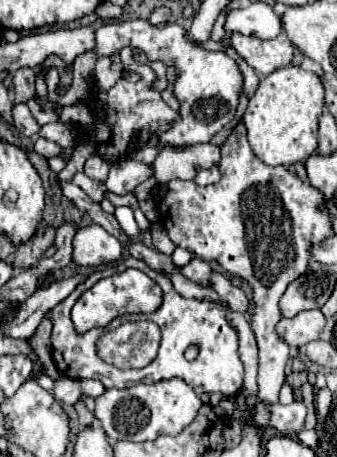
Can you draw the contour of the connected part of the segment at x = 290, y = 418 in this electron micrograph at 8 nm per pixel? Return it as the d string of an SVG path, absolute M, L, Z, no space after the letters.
M295 401L293 405L275 403L271 405L269 425L283 435L295 435L303 427L305 413L301 413L301 409L303 409L303 403L299 401Z

